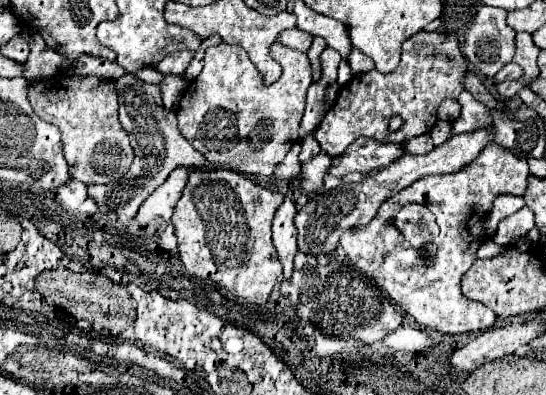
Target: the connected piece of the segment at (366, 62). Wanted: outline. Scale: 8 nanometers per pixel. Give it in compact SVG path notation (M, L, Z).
M355 47L351 50L348 63L354 75L365 73L375 67L373 60Z

